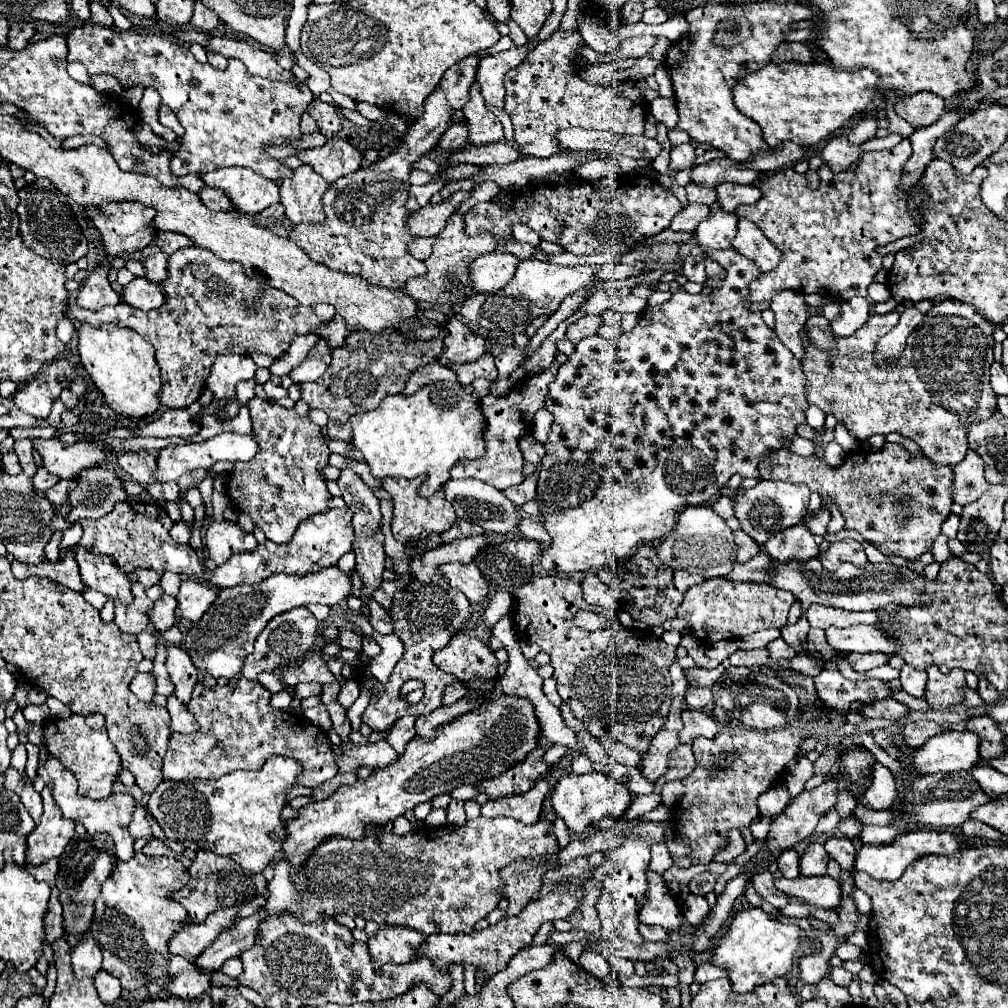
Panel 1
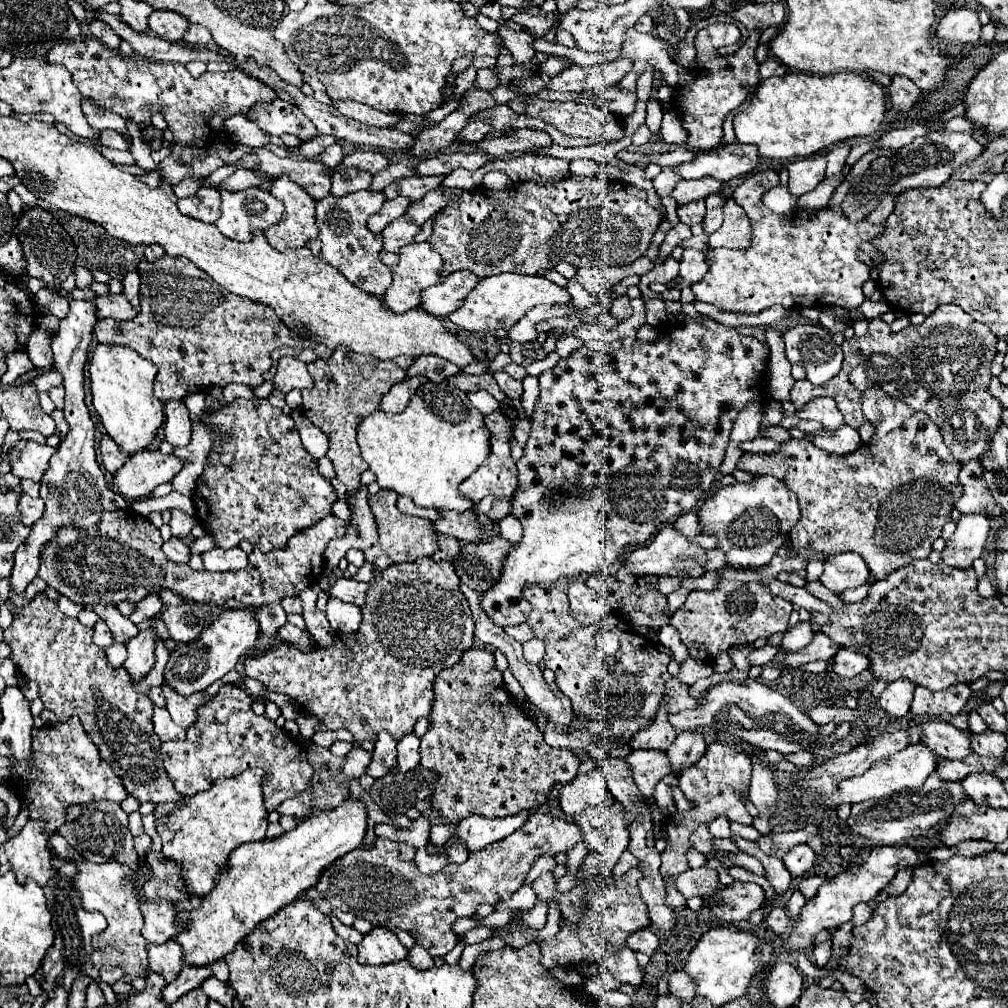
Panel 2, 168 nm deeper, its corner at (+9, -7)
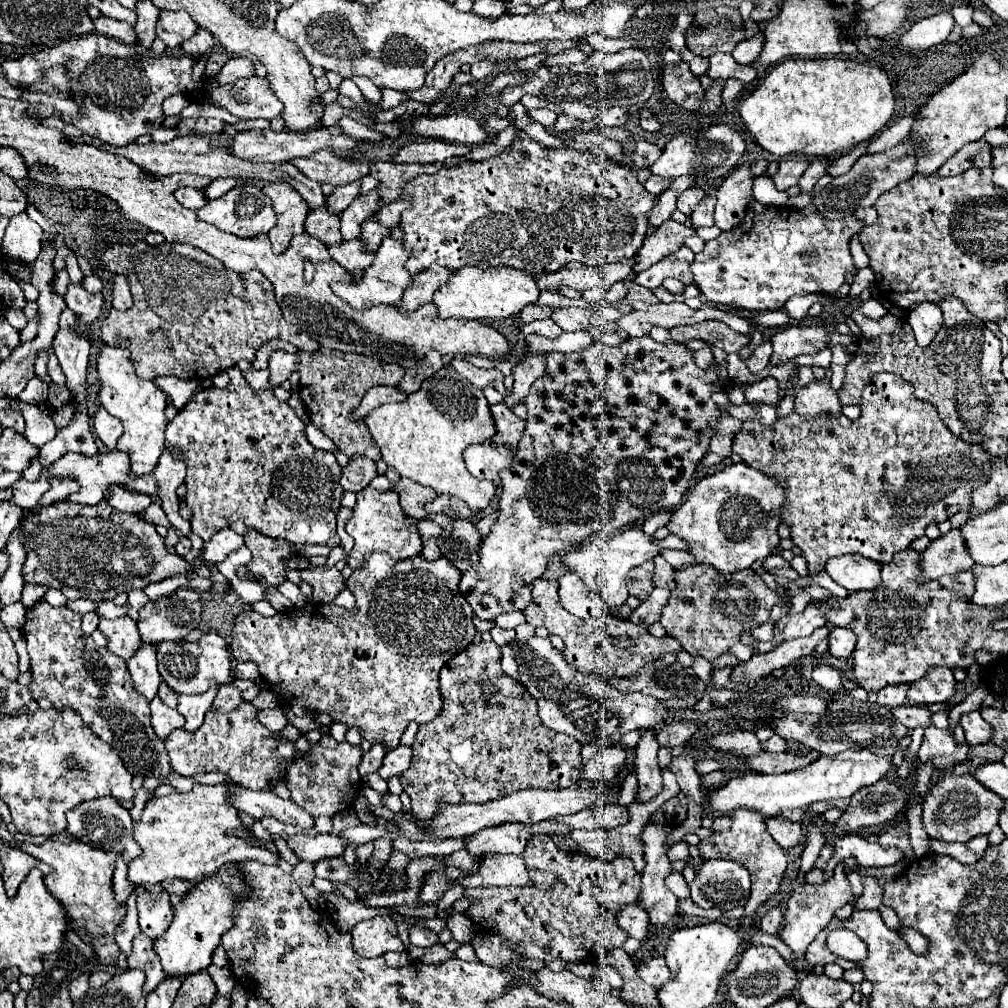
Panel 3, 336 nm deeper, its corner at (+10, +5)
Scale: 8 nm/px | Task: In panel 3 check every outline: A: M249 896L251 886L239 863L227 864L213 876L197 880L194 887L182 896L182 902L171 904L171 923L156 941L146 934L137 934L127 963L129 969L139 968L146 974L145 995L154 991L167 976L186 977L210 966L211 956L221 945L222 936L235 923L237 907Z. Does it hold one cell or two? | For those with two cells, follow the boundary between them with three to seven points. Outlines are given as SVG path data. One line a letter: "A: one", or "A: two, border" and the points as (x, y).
A: two, border (155, 941), (153, 949), (159, 957), (161, 967), (166, 976)

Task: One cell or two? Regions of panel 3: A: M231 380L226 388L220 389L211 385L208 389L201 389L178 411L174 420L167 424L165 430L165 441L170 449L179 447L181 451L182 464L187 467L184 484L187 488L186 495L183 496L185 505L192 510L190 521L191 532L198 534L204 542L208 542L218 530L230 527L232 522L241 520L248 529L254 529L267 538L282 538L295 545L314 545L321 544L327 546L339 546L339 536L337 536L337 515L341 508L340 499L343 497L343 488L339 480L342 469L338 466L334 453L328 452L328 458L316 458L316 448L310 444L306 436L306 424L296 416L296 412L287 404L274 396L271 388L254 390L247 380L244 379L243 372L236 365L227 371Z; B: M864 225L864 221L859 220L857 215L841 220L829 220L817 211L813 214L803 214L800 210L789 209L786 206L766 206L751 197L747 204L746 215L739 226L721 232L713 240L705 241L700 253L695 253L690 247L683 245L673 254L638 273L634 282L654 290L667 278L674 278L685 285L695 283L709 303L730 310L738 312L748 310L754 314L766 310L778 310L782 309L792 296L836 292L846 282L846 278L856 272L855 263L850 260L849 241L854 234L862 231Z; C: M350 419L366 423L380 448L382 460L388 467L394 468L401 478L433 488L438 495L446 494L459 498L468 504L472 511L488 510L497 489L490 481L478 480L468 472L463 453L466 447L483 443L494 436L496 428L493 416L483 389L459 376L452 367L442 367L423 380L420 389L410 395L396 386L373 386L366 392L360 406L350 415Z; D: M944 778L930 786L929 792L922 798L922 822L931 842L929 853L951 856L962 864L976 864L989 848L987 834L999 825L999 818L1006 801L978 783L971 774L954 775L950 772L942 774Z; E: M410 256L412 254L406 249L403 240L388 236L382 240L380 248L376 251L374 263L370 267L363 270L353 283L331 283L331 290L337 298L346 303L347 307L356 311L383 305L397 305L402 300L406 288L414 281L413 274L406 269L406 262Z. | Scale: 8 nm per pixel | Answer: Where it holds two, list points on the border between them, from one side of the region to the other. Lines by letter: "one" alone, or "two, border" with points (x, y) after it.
A: one
B: two, border (695, 253), (690, 265), (690, 274), (694, 282)
C: two, border (408, 394), (402, 401), (379, 405), (363, 421)
D: two, border (986, 835), (976, 835), (964, 842), (931, 839)
E: one

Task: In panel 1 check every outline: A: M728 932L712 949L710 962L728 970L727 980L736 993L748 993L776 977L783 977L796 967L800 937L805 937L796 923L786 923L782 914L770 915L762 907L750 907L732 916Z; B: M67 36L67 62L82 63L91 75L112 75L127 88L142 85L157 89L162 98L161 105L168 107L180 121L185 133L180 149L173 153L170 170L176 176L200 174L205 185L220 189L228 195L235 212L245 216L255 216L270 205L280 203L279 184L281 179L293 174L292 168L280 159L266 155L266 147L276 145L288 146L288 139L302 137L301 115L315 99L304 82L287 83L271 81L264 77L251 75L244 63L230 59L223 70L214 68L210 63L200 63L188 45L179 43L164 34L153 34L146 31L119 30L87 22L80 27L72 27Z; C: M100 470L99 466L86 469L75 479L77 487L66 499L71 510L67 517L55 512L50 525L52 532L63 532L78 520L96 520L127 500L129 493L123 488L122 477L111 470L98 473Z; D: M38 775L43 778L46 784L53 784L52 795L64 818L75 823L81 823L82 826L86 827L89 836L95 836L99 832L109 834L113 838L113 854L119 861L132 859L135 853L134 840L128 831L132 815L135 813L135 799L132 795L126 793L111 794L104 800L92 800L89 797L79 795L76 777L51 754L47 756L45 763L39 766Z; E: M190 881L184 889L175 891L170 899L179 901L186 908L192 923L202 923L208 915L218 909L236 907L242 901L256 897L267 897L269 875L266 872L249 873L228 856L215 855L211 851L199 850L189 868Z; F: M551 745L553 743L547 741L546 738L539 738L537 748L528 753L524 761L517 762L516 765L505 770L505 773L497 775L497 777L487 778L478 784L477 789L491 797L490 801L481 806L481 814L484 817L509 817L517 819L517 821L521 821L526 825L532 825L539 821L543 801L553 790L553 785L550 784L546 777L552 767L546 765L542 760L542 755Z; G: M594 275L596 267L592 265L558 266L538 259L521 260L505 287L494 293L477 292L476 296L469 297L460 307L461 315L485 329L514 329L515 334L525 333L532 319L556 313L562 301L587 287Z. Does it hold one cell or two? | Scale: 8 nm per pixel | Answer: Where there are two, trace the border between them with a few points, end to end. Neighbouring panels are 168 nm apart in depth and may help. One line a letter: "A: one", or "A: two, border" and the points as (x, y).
A: one
B: two, border (200, 175), (220, 166), (241, 165), (248, 166), (260, 175), (279, 183)
C: one
D: one
E: one
F: two, border (545, 776), (539, 777), (529, 789), (523, 792), (491, 798)
G: one

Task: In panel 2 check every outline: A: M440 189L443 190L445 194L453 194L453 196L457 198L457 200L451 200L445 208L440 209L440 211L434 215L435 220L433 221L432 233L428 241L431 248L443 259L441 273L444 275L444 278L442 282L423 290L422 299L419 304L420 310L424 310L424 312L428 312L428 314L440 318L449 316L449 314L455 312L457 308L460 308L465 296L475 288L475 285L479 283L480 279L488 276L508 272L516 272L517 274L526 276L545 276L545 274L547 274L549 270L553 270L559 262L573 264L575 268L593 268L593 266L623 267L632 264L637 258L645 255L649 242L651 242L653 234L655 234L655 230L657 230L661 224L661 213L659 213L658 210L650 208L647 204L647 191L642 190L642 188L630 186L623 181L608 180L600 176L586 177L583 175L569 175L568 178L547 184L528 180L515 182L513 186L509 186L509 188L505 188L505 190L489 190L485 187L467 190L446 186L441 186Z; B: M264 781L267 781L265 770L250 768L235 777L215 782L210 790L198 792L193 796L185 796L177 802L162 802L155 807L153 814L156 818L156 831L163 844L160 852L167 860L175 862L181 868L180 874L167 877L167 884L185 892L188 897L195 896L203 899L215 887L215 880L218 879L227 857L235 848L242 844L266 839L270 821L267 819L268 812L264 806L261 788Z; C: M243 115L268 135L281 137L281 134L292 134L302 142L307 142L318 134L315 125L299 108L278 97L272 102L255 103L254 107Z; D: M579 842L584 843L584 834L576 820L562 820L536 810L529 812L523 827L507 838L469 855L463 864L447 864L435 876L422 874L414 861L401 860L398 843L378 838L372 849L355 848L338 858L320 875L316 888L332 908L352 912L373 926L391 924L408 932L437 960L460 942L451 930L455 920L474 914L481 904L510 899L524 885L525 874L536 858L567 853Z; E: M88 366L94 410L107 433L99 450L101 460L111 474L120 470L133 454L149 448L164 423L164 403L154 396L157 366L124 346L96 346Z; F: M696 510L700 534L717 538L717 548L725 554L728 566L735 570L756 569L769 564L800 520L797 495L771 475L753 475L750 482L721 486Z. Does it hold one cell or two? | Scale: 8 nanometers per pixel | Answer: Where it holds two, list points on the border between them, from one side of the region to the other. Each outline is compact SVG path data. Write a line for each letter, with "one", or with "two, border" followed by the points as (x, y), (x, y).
A: two, border (444, 275), (459, 269), (468, 269), (480, 278)
B: one
C: one
D: one
E: two, border (106, 434), (122, 451), (130, 456)
F: one

